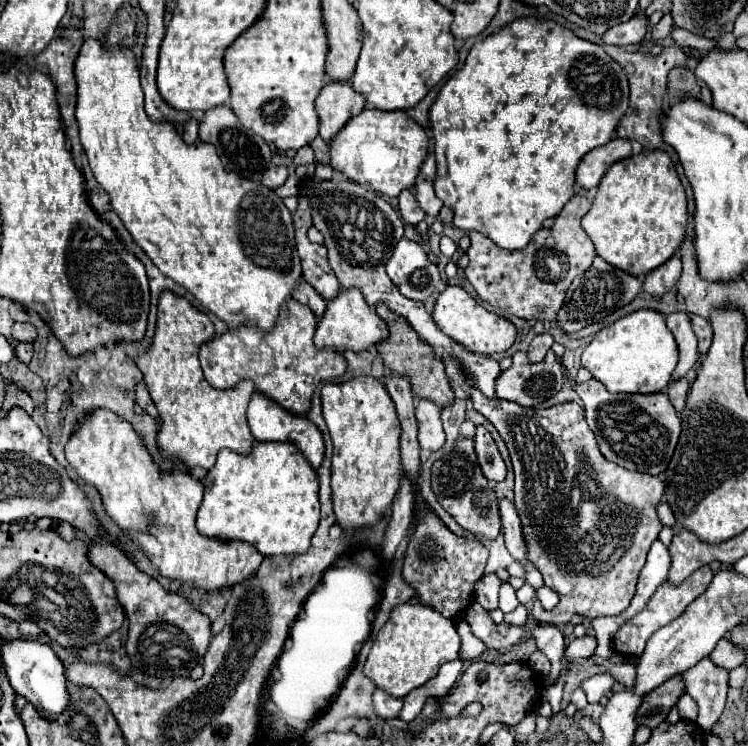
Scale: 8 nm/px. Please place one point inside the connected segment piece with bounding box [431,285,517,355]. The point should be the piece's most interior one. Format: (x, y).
(456, 313)

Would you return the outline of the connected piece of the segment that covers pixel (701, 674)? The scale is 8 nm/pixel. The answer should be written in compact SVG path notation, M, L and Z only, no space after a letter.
M709 657L701 659L693 669L687 671L687 693L699 705L699 723L711 727L717 723L727 691L729 691L729 671L713 665Z

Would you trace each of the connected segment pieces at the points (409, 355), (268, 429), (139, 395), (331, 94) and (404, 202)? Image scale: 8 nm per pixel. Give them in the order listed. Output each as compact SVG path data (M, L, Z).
M385 303L377 305L375 311L387 323L389 333L391 333L389 341L383 341L383 345L377 345L377 351L379 351L385 367L389 371L401 375L401 377L407 377L409 383L411 383L411 389L413 389L413 393L417 397L429 399L429 401L433 401L439 407L453 405L455 395L453 395L453 389L451 389L449 379L445 375L445 367L443 367L441 357L437 357L437 353L417 337L417 333L411 329L411 325L403 317L393 315Z
M255 391L249 411L247 411L247 419L249 419L249 427L251 433L255 437L255 441L285 441L285 443L295 443L295 447L303 453L303 457L307 459L307 463L313 467L313 471L319 471L323 457L325 457L325 443L323 437L319 433L319 429L307 419L307 417L297 417L291 415L289 411L281 409L275 401L259 395Z
M139 381L139 383L135 385L135 389L133 389L133 401L135 401L145 413L149 413L151 417L157 417L157 409L155 409L155 405L153 405L153 401L151 401L151 395L149 395L149 391L147 391L147 387L145 387L143 381Z
M329 81L315 99L315 111L319 115L319 135L329 143L331 137L345 125L349 117L355 117L365 107L365 99L351 89L345 81Z
M405 189L399 193L399 213L401 213L403 221L411 223L411 225L417 225L419 221L425 219L425 213L419 209L411 189Z

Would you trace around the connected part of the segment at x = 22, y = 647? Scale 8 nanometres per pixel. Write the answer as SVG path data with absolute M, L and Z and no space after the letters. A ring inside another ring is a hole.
M33 639L5 641L3 663L13 689L19 695L23 695L27 701L31 701L33 707L39 713L43 713L47 719L57 719L69 707L69 687L67 687L65 667L47 643L33 641Z

